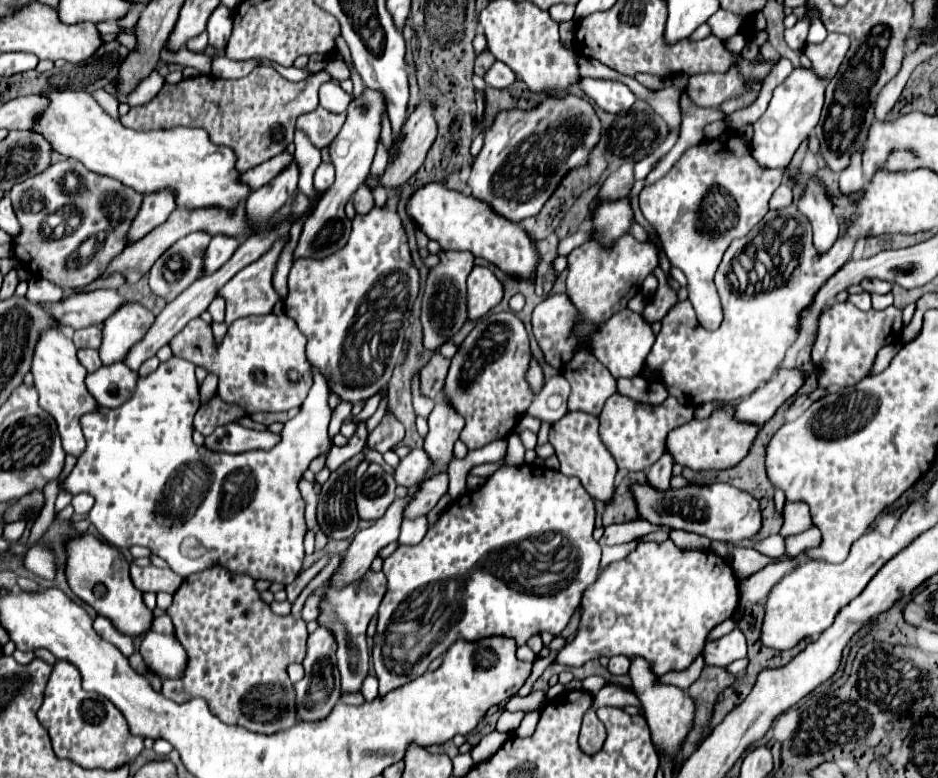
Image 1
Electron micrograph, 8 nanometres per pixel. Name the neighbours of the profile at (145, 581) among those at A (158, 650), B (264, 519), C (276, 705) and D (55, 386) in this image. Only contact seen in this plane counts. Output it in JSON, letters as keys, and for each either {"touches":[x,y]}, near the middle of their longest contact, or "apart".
{"A":"apart","B":{"touches":[176,573]},"C":{"touches":[178,587]},"D":"apart"}

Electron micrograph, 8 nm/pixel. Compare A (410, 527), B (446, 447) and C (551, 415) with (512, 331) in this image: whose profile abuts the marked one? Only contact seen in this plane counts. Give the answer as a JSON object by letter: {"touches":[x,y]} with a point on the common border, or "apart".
{"A":"apart","B":{"touches":[458,412]},"C":{"touches":[530,404]}}

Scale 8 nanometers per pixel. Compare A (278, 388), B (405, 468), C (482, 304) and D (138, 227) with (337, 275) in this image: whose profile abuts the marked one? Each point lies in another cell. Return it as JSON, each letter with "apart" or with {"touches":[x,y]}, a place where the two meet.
{"A":{"touches":[302,334]},"B":"apart","C":"apart","D":"apart"}

